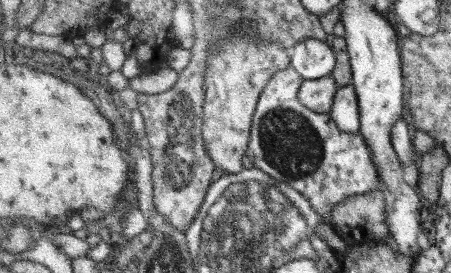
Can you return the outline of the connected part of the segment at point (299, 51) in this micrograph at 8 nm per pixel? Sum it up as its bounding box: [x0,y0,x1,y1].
[290,37,336,80]

